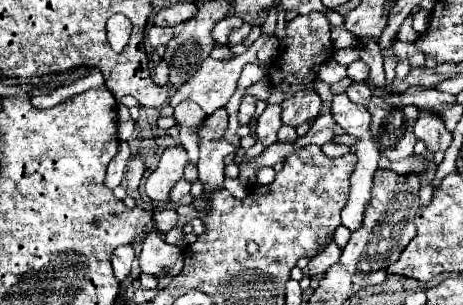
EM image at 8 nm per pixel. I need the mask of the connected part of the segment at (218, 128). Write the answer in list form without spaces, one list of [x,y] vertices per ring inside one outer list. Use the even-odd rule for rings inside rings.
[[[219,108],[211,116],[205,118],[205,122],[199,130],[199,136],[201,138],[215,138],[215,136],[223,134],[225,130],[227,130],[227,110]]]

